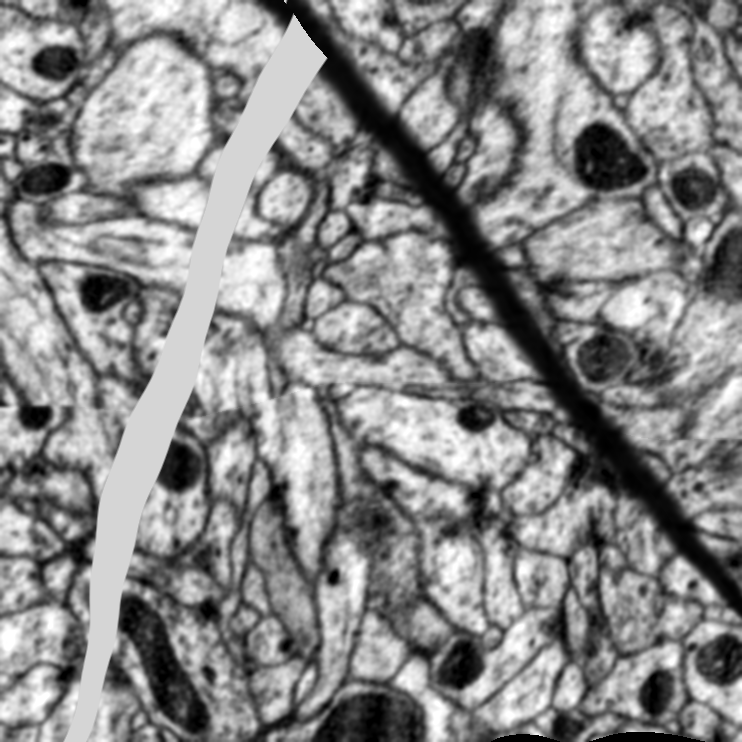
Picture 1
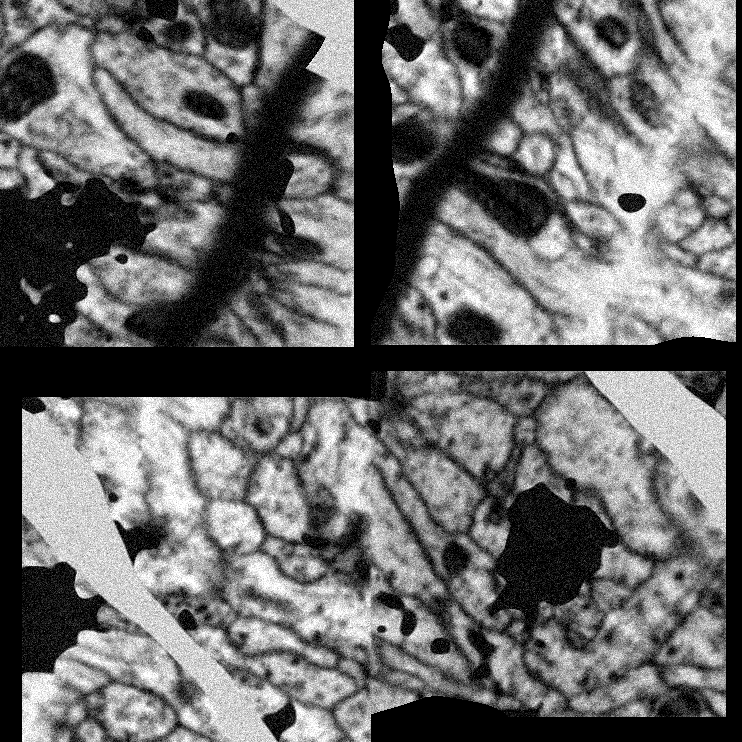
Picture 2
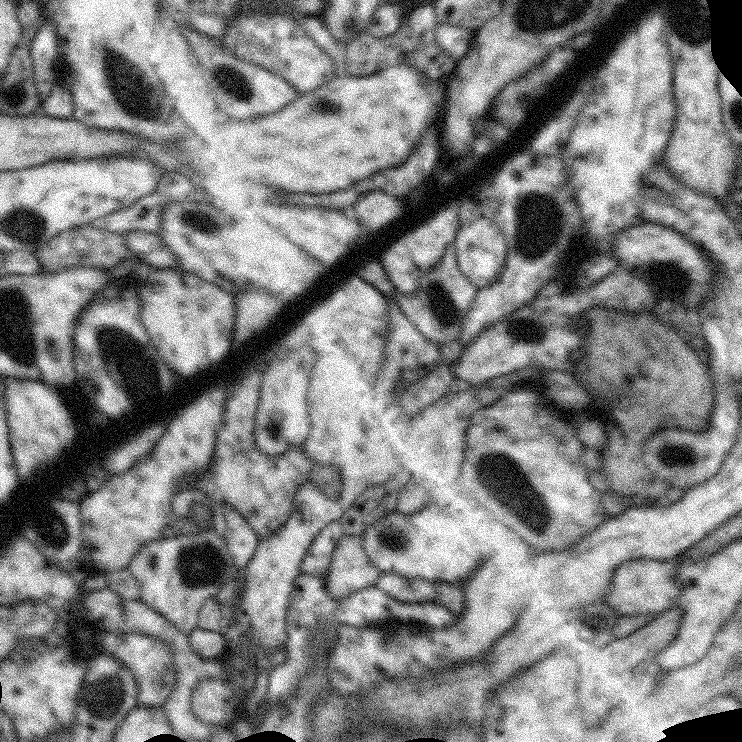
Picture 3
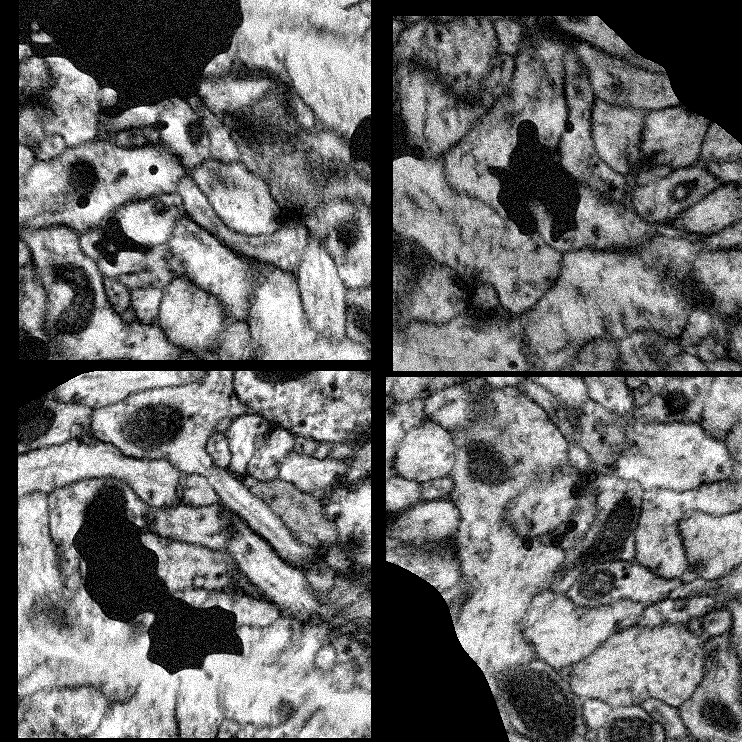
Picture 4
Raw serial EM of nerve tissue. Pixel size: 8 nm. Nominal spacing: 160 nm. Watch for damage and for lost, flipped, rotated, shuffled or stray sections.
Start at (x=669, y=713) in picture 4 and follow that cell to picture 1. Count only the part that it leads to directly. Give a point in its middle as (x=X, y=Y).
(x=659, y=209)

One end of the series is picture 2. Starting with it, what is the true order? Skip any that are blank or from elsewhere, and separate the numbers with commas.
2, 4, 1, 3

